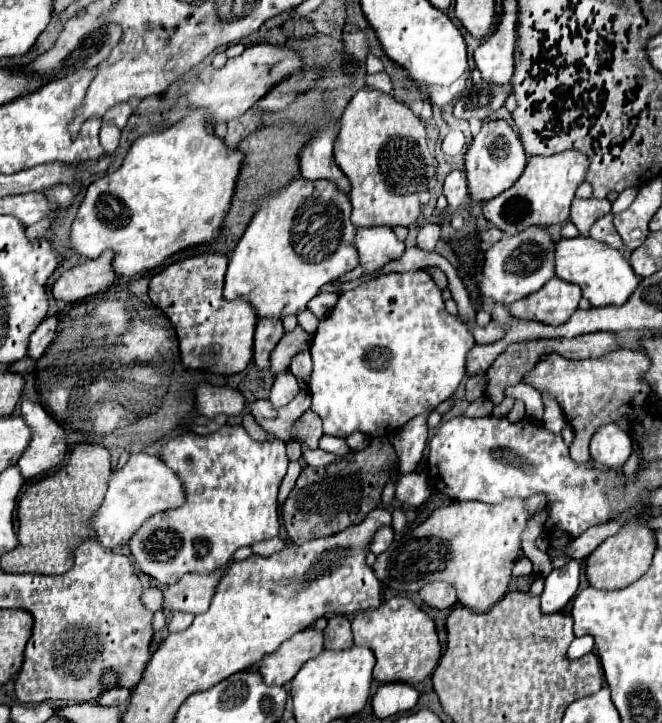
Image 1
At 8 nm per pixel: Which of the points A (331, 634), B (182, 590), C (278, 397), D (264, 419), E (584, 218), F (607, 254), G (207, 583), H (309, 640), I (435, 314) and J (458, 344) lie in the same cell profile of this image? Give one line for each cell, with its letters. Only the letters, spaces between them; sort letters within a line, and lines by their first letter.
A
B G
C
D
E
F
H
I J

